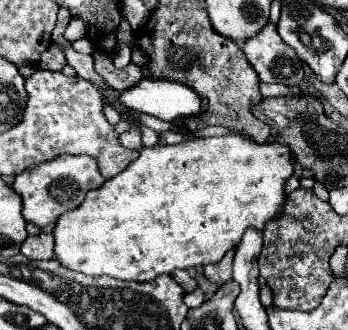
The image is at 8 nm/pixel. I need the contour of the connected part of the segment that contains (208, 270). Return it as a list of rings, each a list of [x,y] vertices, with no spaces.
[[[230,249],[230,251],[222,257],[222,261],[212,263],[212,265],[206,265],[206,267],[204,267],[204,275],[206,275],[212,283],[222,285],[222,283],[226,283],[226,281],[232,279],[232,261],[234,261],[234,249]]]

